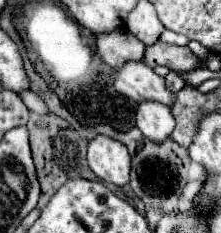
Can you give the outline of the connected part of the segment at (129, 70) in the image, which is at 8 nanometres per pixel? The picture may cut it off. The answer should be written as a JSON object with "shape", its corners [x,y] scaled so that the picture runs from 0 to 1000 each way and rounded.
{"shape":[[[643,262],[570,270],[552,296],[534,296],[516,382],[615,442],[706,433],[751,459],[778,459],[796,433],[796,408],[760,391],[742,339],[706,322],[697,296],[661,288]]]}

